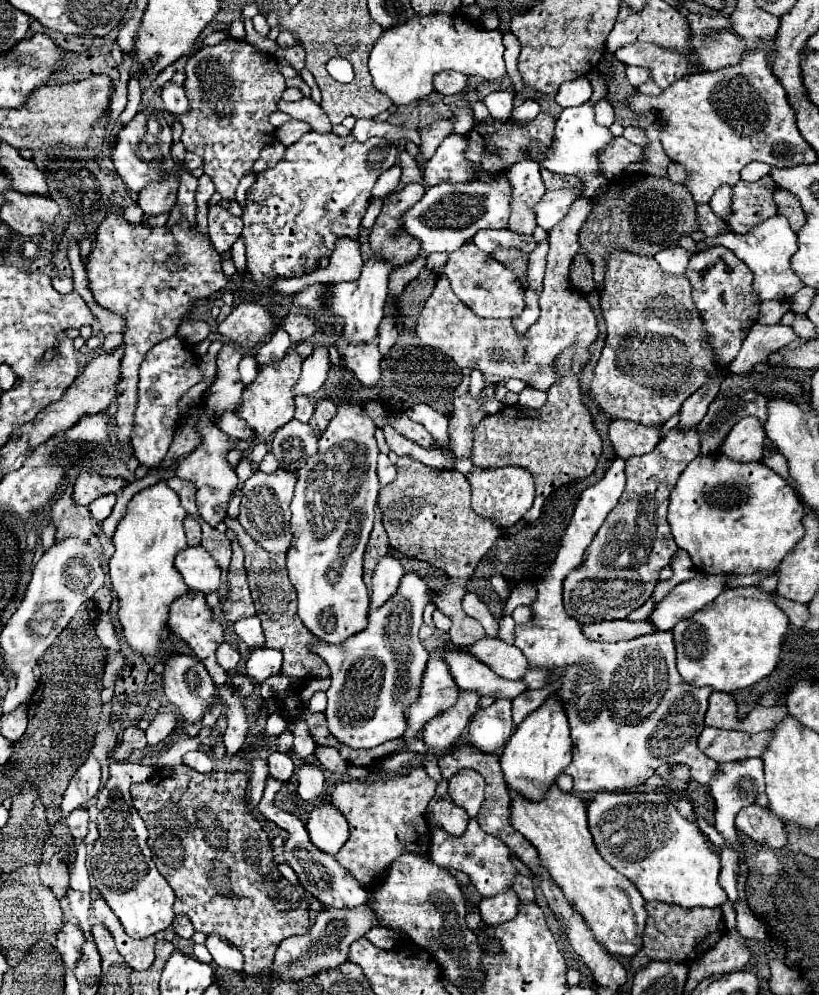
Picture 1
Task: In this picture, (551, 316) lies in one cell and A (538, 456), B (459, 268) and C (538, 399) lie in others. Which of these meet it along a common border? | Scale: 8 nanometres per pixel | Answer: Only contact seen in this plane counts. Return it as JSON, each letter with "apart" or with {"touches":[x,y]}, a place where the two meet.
{"A":{"touches":[569,363]},"B":{"touches":[469,306]},"C":{"touches":[536,388]}}

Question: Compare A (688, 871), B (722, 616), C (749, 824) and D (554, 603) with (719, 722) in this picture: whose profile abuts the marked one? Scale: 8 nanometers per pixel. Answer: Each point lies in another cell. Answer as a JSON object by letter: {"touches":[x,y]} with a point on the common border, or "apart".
{"A":"apart","B":{"touches":[721,691]},"C":"apart","D":{"touches":[706,709]}}

